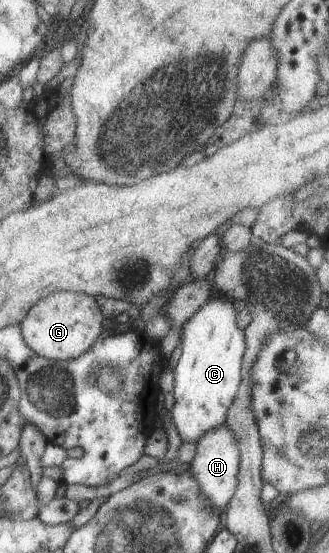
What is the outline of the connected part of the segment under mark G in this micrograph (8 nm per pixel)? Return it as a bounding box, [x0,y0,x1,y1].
[19,291,105,361]

